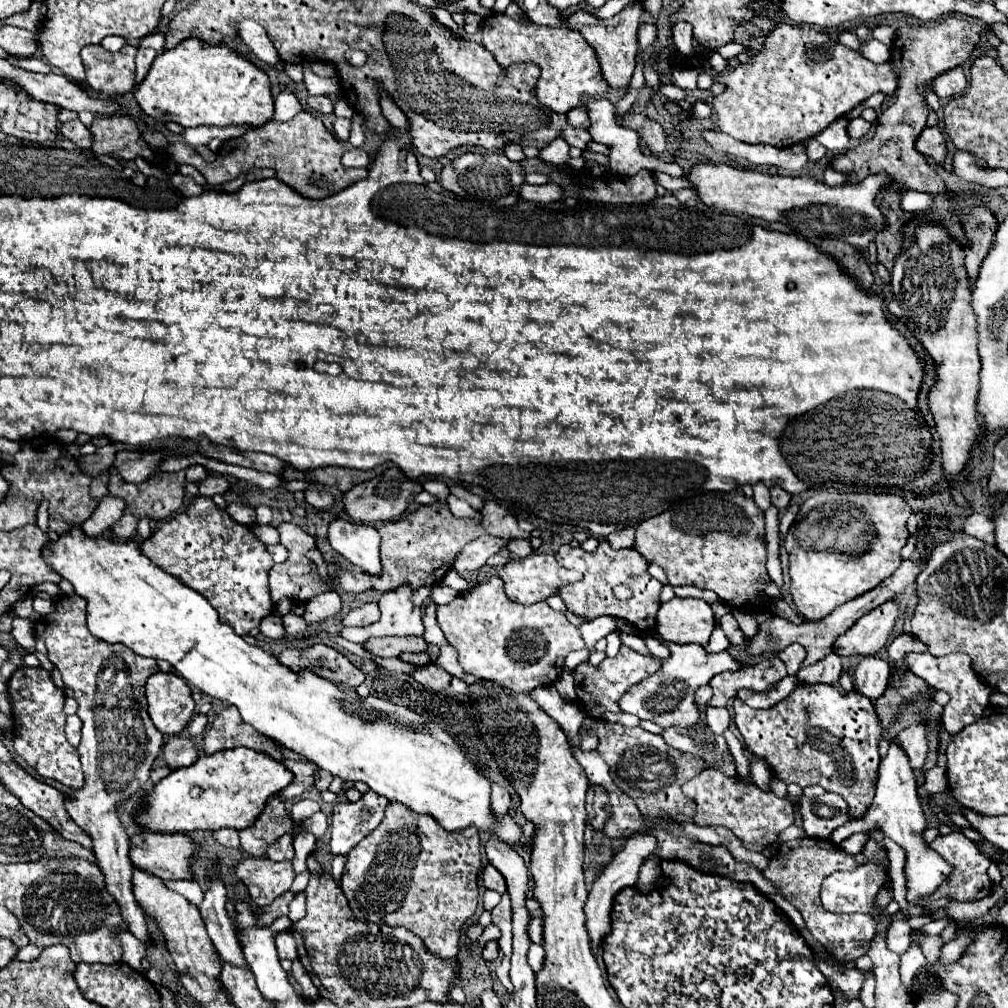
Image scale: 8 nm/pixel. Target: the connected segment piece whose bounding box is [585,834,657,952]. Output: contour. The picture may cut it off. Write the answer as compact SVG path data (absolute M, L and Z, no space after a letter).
M635 834L633 838L627 840L627 844L623 846L621 852L617 852L611 860L611 864L603 870L603 874L599 876L599 880L593 884L591 892L589 892L589 898L587 898L587 904L585 904L585 916L587 916L587 932L589 932L589 938L591 938L591 946L593 946L593 952L597 952L601 948L601 940L605 934L609 934L609 926L611 926L611 918L609 918L609 912L611 912L611 906L613 906L613 896L627 888L627 886L635 886L637 878L639 878L639 870L641 870L641 862L645 862L645 858L657 850L657 838L649 836L649 834Z

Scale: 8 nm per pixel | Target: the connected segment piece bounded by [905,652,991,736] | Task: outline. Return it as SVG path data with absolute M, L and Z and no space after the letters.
M909 652L909 654L905 654L905 658L907 658L909 670L913 674L927 680L927 684L933 686L935 690L943 690L943 692L947 692L951 696L949 704L943 706L943 716L941 716L943 730L949 736L959 734L965 726L969 726L971 722L975 722L975 720L979 720L983 716L983 710L989 704L991 688L987 686L987 682L977 672L973 672L971 660L969 660L967 654L949 654L949 656L943 656L943 658L933 658L929 652L927 654Z

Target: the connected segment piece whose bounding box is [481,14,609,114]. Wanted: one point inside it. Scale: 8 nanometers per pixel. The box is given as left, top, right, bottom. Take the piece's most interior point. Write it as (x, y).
(569, 67)

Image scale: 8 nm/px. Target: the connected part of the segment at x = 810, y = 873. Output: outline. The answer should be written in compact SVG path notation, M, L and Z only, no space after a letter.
M871 838L863 850L863 854L859 856L845 856L841 852L841 848L837 844L831 842L815 842L815 840L803 840L803 846L799 848L789 848L789 850L779 850L777 856L773 856L773 860L777 864L781 864L781 870L771 870L771 866L767 870L763 870L765 878L771 880L773 884L779 886L781 894L801 912L809 932L839 960L839 962L849 962L849 960L857 960L861 958L873 938L877 936L877 926L879 926L879 916L875 914L833 914L827 912L821 904L819 898L819 888L821 882L833 872L839 870L855 870L857 866L865 864L865 862L877 862L877 866L885 868L885 874L889 874L889 856L885 852L885 848Z

